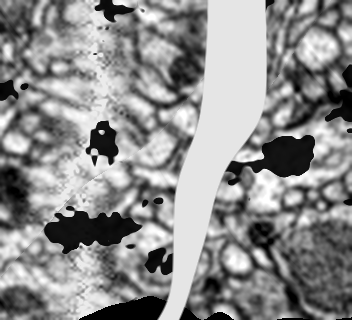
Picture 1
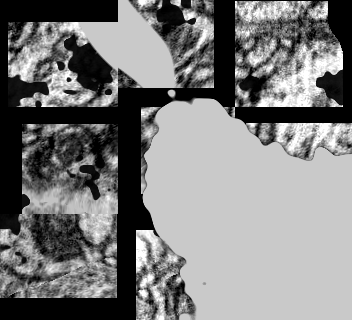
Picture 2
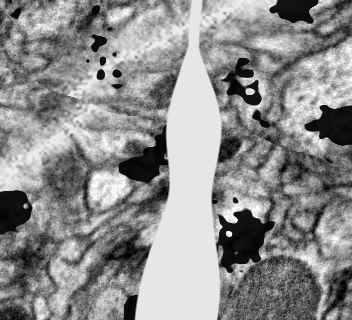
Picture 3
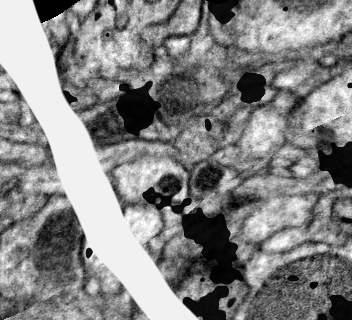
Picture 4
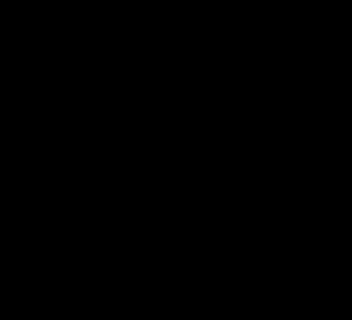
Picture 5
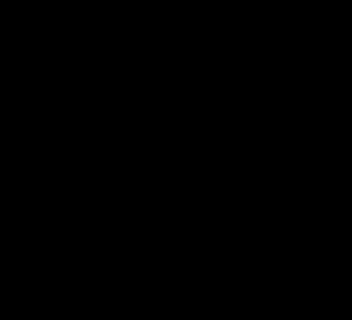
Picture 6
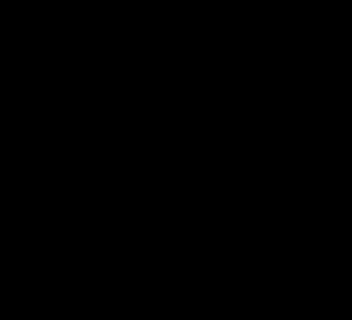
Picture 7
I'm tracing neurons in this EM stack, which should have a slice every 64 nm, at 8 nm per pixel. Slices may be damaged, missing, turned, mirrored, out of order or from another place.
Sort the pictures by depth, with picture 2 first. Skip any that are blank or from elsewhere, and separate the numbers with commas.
2, 4, 3, 1

